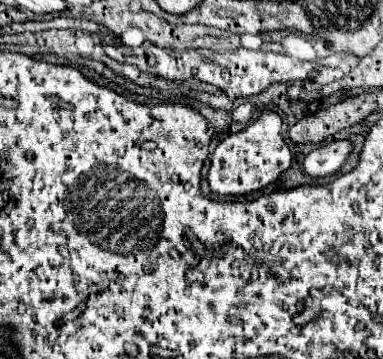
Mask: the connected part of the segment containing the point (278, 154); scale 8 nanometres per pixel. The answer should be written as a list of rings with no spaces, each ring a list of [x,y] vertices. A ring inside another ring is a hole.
[[[264,111],[258,121],[250,123],[240,133],[228,135],[212,153],[212,163],[208,171],[210,191],[218,197],[236,197],[260,191],[266,185],[274,183],[290,167],[292,161],[292,153],[284,143],[280,129],[282,119],[272,111]]]

